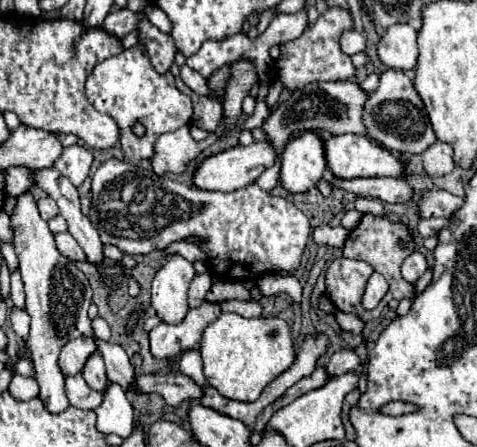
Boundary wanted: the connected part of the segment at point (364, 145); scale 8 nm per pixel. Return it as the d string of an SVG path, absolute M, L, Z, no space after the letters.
M345 134L345 136L329 136L325 140L325 160L327 160L327 170L343 180L351 178L369 178L369 176L393 176L399 178L405 172L403 162L391 154L389 150L381 148L379 144L367 140L365 136L355 136L355 134Z

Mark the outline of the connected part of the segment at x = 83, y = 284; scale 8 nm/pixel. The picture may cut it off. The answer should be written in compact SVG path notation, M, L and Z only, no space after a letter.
M25 192L17 198L17 208L11 216L11 224L15 230L13 246L19 258L19 272L25 284L27 312L31 316L31 332L27 346L31 348L35 364L39 398L43 400L49 412L61 414L65 408L69 408L69 400L65 396L65 376L57 366L59 350L69 340L69 336L95 336L91 320L87 318L87 308L91 304L93 290L87 276L77 268L77 264L59 254L59 250L55 248L53 234L49 232L47 222L39 216L37 204L31 194Z

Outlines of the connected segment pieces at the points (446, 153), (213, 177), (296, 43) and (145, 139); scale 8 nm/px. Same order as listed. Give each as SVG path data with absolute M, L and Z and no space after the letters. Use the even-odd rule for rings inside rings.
M437 140L421 156L423 156L423 168L429 176L445 176L455 168L453 148L445 142Z
M269 140L265 142L255 142L249 146L237 146L225 152L219 152L211 158L205 158L193 178L193 184L201 190L221 190L221 192L233 192L237 188L245 188L249 184L253 184L257 180L257 176L261 176L261 172L265 168L271 168L277 160L277 152L273 152L273 144L269 144Z
M339 6L327 8L313 24L305 26L305 32L291 42L279 44L281 56L275 60L273 68L277 74L273 74L273 82L281 82L283 90L295 92L311 82L325 82L325 80L349 80L355 74L355 66L351 62L351 56L347 56L341 46L339 38L345 30L353 30L351 12Z
M143 44L127 48L121 54L99 62L87 76L85 94L99 112L115 118L121 134L121 150L127 160L135 162L153 158L157 136L165 132L175 132L177 128L189 124L193 116L191 98L175 86L175 76L171 72L155 72ZM135 122L145 126L145 134L141 138L135 136L131 130Z

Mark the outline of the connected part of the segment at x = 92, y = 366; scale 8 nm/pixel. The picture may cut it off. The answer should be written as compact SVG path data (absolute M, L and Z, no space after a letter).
M98 353L89 356L89 360L83 368L83 378L93 390L103 390L105 384L109 382L103 359Z

